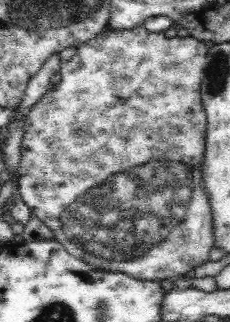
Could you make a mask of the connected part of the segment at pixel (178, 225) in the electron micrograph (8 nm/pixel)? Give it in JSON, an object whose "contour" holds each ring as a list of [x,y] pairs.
{"contour":[[[143,25],[135,26],[132,29],[120,29],[120,31],[112,31],[105,28],[104,31],[100,31],[98,35],[94,35],[92,39],[89,39],[77,48],[76,54],[70,58],[67,62],[62,61],[62,67],[60,67],[60,75],[62,75],[62,81],[53,90],[50,90],[38,103],[35,103],[26,113],[24,117],[24,139],[22,141],[21,153],[22,159],[20,159],[20,171],[18,171],[18,184],[16,195],[20,196],[20,199],[28,206],[28,209],[36,218],[38,218],[48,229],[53,233],[53,240],[61,243],[67,248],[67,252],[70,255],[76,256],[78,259],[84,260],[89,263],[93,268],[99,268],[100,270],[110,272],[123,272],[126,275],[131,276],[138,280],[173,280],[178,279],[186,275],[189,271],[209,261],[210,249],[214,245],[214,236],[212,233],[212,208],[210,208],[210,200],[206,190],[202,185],[202,159],[204,159],[204,151],[206,151],[206,112],[203,108],[202,98],[200,97],[200,80],[203,73],[203,67],[205,65],[205,57],[208,51],[208,47],[203,41],[196,39],[192,36],[173,38],[166,38],[165,32],[152,33],[148,31]]]}

